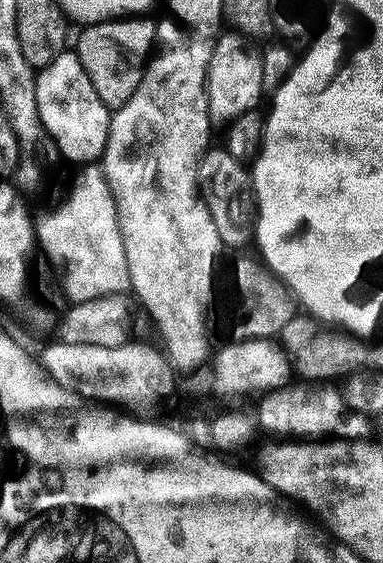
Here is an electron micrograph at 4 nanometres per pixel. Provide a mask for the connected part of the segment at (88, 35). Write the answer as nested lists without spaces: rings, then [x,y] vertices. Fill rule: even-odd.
[[[120,18],[86,25],[80,31],[83,33],[79,41],[73,44],[75,55],[81,66],[85,66],[85,74],[89,74],[89,82],[93,82],[93,90],[97,90],[97,98],[101,98],[101,102],[105,102],[109,109],[125,106],[125,102],[133,98],[152,55],[157,40],[157,24],[154,19],[143,19],[147,18]]]

